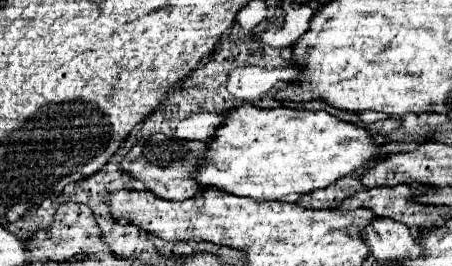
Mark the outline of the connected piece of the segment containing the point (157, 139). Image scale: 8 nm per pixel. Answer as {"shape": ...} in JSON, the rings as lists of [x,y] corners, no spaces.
{"shape":[[[155,133],[151,137],[139,139],[131,147],[131,151],[123,157],[123,161],[119,163],[119,169],[123,173],[131,175],[133,179],[141,181],[145,185],[145,189],[155,193],[157,197],[179,201],[179,199],[187,199],[187,197],[195,195],[195,191],[201,191],[201,187],[195,183],[195,179],[191,179],[191,171],[195,171],[203,151],[205,151],[203,141],[177,141],[177,139],[165,137],[161,133]]]}

